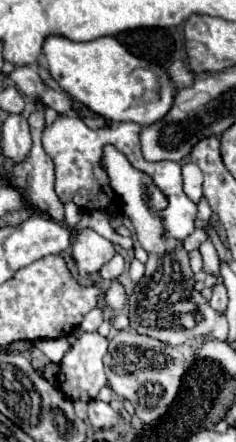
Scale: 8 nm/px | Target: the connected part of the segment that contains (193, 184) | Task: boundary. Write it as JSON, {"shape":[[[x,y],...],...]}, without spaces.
{"shape":[[[194,162],[182,164],[182,178],[184,178],[184,192],[194,202],[200,202],[202,198],[202,174],[200,168]]]}

